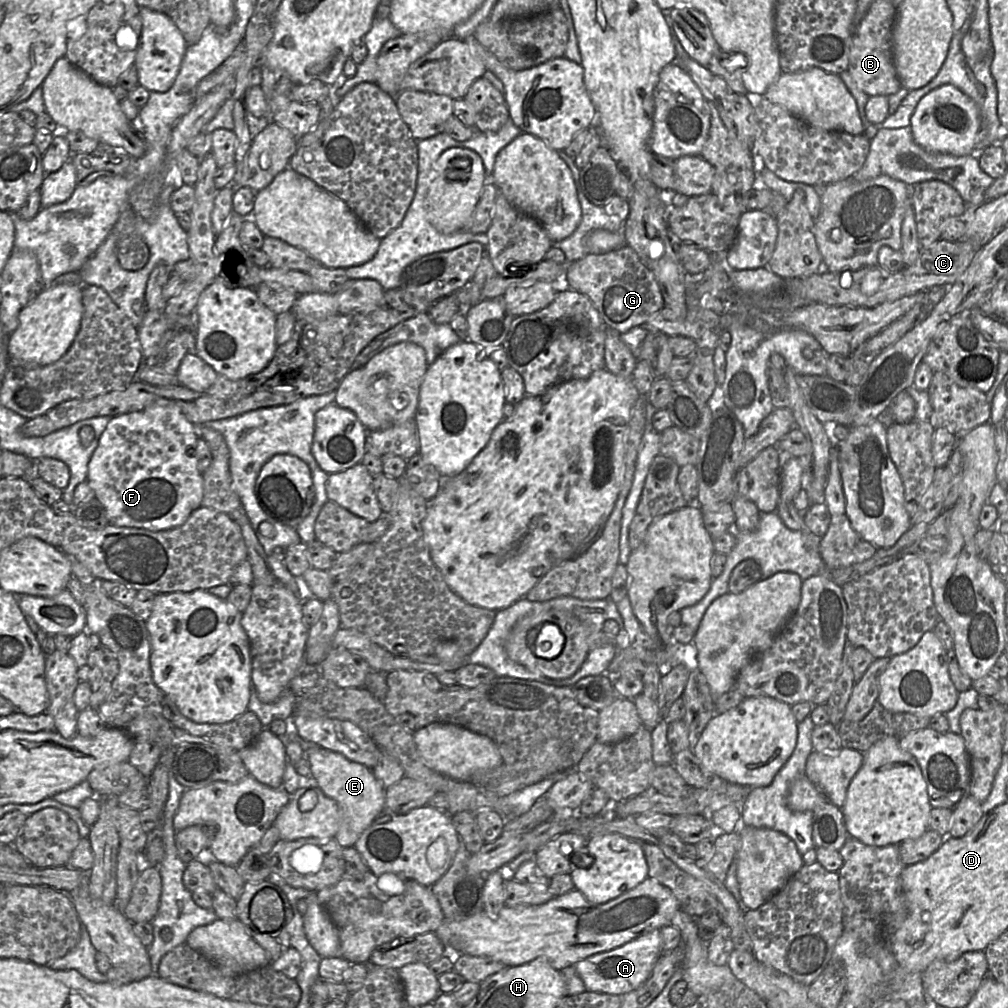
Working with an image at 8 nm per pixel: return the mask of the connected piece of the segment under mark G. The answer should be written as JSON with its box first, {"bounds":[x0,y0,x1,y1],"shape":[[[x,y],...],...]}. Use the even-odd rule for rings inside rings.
{"bounds":[566,245,664,333],"shape":[[[627,245],[605,254],[587,254],[570,263],[566,274],[570,288],[588,296],[605,323],[619,333],[643,325],[664,306],[663,295],[653,272]]]}

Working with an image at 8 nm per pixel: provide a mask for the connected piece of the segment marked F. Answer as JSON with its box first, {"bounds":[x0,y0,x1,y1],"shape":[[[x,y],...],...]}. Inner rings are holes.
{"bounds":[86,405,203,532],"shape":[[[151,405],[141,411],[111,417],[89,461],[86,479],[91,489],[95,492],[95,498],[104,506],[110,525],[115,527],[139,528],[152,532],[165,531],[182,526],[191,514],[201,507],[203,498],[203,476],[198,470],[195,450],[198,439],[197,426],[185,417],[178,407],[173,405]]]}

